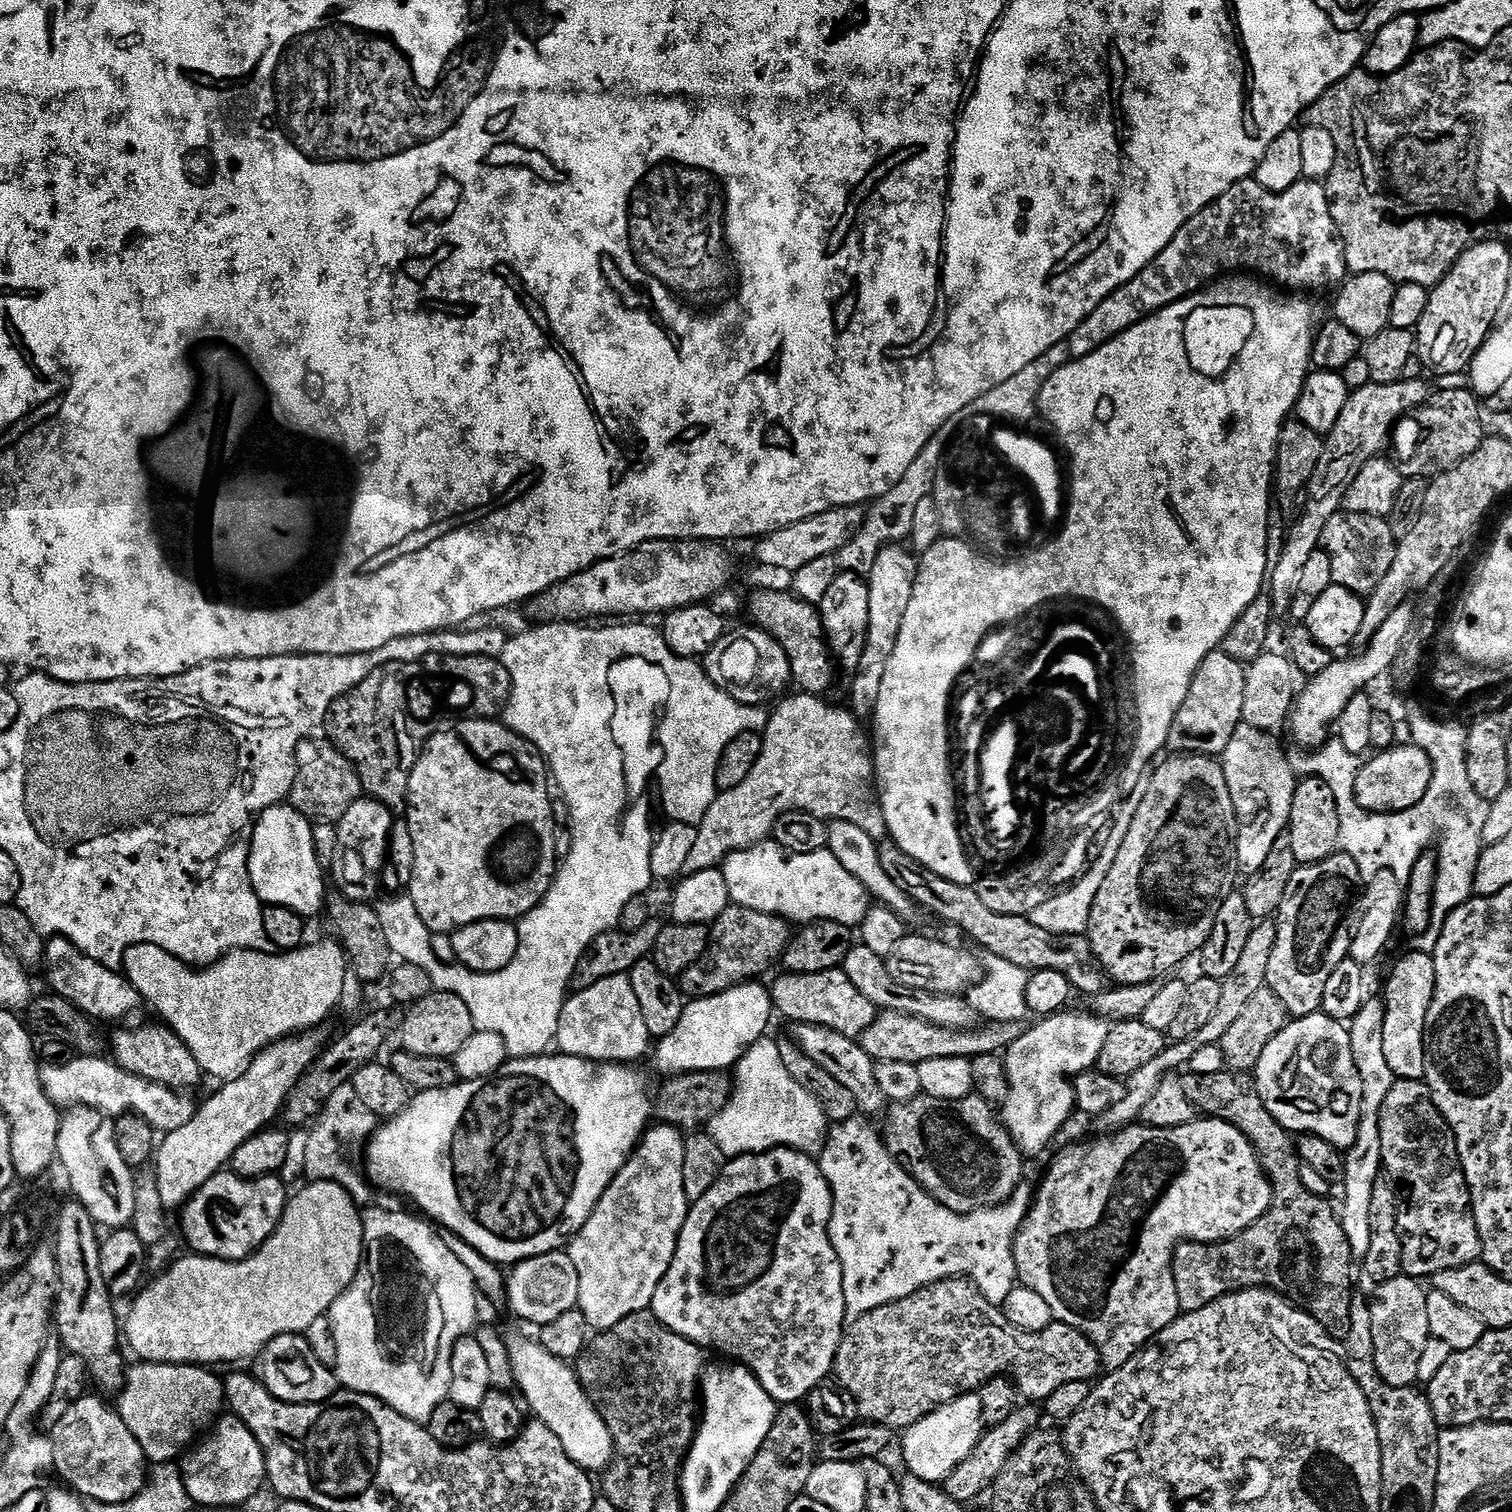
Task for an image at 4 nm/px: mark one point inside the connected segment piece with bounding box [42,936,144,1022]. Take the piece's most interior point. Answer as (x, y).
(103, 994)

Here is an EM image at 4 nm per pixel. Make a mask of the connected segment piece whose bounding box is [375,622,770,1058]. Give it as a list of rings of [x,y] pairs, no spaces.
[[[612,622],[609,624],[612,624],[609,628],[588,628],[592,626],[585,626],[583,623],[532,626],[529,627],[529,632],[520,632],[517,636],[513,635],[509,639],[506,650],[499,656],[499,660],[504,663],[510,674],[510,682],[512,683],[512,697],[504,708],[502,723],[512,729],[513,732],[517,732],[522,738],[529,740],[543,756],[555,787],[557,784],[560,787],[561,794],[564,795],[565,806],[572,811],[573,836],[572,849],[569,850],[568,857],[565,860],[563,857],[546,898],[542,898],[542,902],[538,906],[534,906],[534,910],[530,910],[525,916],[520,917],[516,924],[518,954],[514,954],[510,966],[506,966],[497,972],[471,972],[468,968],[462,967],[461,964],[444,964],[434,954],[431,940],[433,933],[419,917],[411,896],[401,894],[401,896],[388,900],[382,901],[383,899],[381,899],[375,905],[393,957],[405,964],[423,968],[426,974],[430,974],[430,982],[435,991],[449,992],[458,998],[462,998],[462,1002],[466,1002],[466,1007],[470,1010],[470,1018],[474,1018],[476,1031],[498,1034],[502,1038],[502,1042],[506,1042],[506,1050],[509,1057],[512,1058],[542,1056],[553,1047],[560,1015],[564,1009],[564,1001],[570,995],[572,975],[578,966],[578,962],[584,957],[584,953],[591,948],[594,938],[598,938],[604,932],[619,929],[622,909],[626,907],[626,902],[630,902],[630,898],[635,896],[645,895],[649,891],[647,888],[653,887],[650,850],[654,839],[654,827],[652,828],[652,820],[648,817],[648,783],[651,782],[652,775],[656,772],[656,780],[660,783],[660,800],[664,803],[664,812],[668,815],[667,819],[672,822],[699,822],[718,795],[716,771],[718,770],[718,758],[722,758],[722,750],[726,750],[726,746],[730,746],[730,742],[734,742],[734,738],[738,738],[738,734],[743,732],[763,733],[764,728],[768,725],[770,712],[767,707],[759,704],[740,704],[734,698],[730,698],[730,694],[726,694],[723,688],[714,686],[714,682],[710,682],[708,673],[696,660],[687,660],[685,656],[674,654],[664,640],[663,631],[659,627],[651,628],[648,625],[651,623],[648,622]]]

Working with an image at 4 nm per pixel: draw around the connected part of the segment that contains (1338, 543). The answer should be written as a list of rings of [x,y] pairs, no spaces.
[[[1343,510],[1336,512],[1322,530],[1322,548],[1330,558],[1332,583],[1361,598],[1371,596],[1394,563],[1397,543],[1398,538],[1385,517]]]

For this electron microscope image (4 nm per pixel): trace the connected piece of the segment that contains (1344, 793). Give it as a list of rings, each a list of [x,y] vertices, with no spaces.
[[[1414,710],[1408,718],[1409,739],[1417,748],[1426,751],[1431,760],[1432,776],[1426,798],[1408,810],[1398,812],[1372,812],[1356,800],[1357,774],[1361,757],[1350,754],[1339,737],[1326,740],[1314,751],[1294,748],[1288,752],[1288,761],[1297,777],[1319,776],[1334,793],[1338,805],[1339,849],[1347,853],[1358,865],[1361,879],[1368,881],[1384,869],[1390,870],[1400,884],[1407,885],[1410,873],[1418,858],[1425,855],[1432,842],[1438,838],[1440,845],[1434,849],[1436,857],[1436,889],[1432,905],[1432,925],[1415,937],[1415,947],[1431,954],[1440,937],[1440,925],[1448,915],[1474,893],[1474,878],[1478,870],[1480,854],[1485,847],[1482,829],[1486,826],[1489,801],[1474,790],[1466,767],[1465,746],[1468,728],[1456,724],[1442,724]]]

